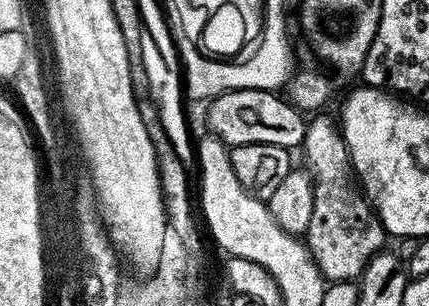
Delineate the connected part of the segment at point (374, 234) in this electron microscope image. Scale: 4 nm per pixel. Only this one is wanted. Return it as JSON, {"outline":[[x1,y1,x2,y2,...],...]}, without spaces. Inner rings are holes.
{"outline":[[326,114,315,115,306,125,304,164,314,177,314,206,304,243,327,281,354,282,361,277,374,255,383,251,385,244,382,243,388,240,388,233,356,183,341,127,335,117,333,120,330,116,322,115]]}

